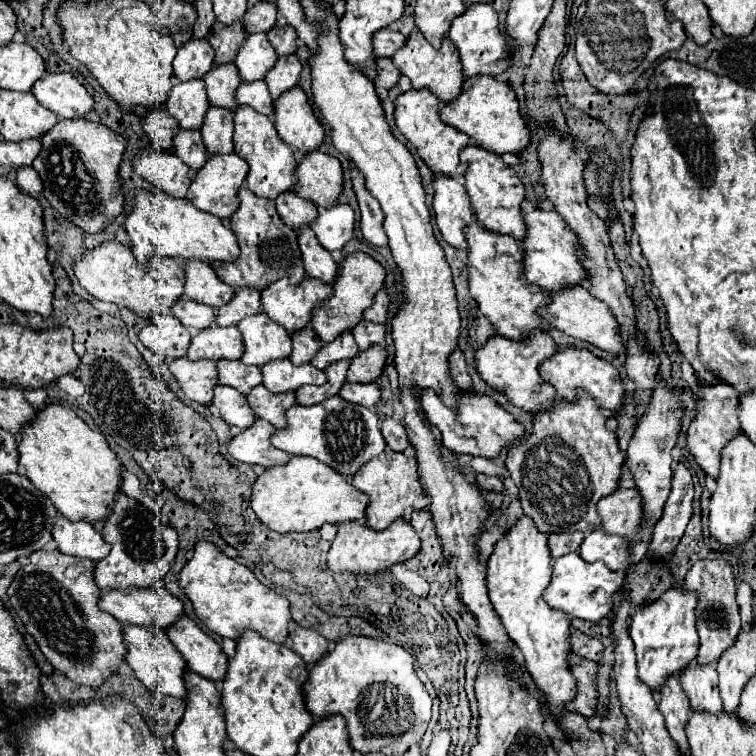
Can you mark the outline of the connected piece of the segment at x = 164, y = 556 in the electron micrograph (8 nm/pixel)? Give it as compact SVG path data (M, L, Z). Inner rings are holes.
M126 494L116 496L114 510L104 522L102 538L112 546L112 550L104 560L96 562L96 584L100 590L152 588L156 582L166 578L178 552L176 530L172 526L164 526L158 516Z

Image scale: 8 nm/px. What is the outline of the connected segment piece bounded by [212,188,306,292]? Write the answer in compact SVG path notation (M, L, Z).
M242 188L238 198L240 206L230 220L230 228L238 238L240 260L236 260L236 264L214 264L214 272L232 288L254 288L258 292L282 278L288 278L290 284L300 284L306 278L306 272L298 240L296 234L280 220L274 202L258 198L248 188Z

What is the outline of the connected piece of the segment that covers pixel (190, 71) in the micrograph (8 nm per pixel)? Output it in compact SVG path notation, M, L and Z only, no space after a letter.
M192 38L190 44L184 44L184 48L178 48L178 54L174 58L174 76L176 80L192 80L192 78L204 78L214 66L214 52L208 40L196 40Z

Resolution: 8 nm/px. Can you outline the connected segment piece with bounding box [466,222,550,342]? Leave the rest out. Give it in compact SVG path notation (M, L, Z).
M476 222L466 228L466 240L472 248L468 252L470 294L478 302L480 312L488 316L500 336L526 342L532 330L540 328L538 308L550 302L550 294L524 280L524 244L512 236L500 236L480 228Z

